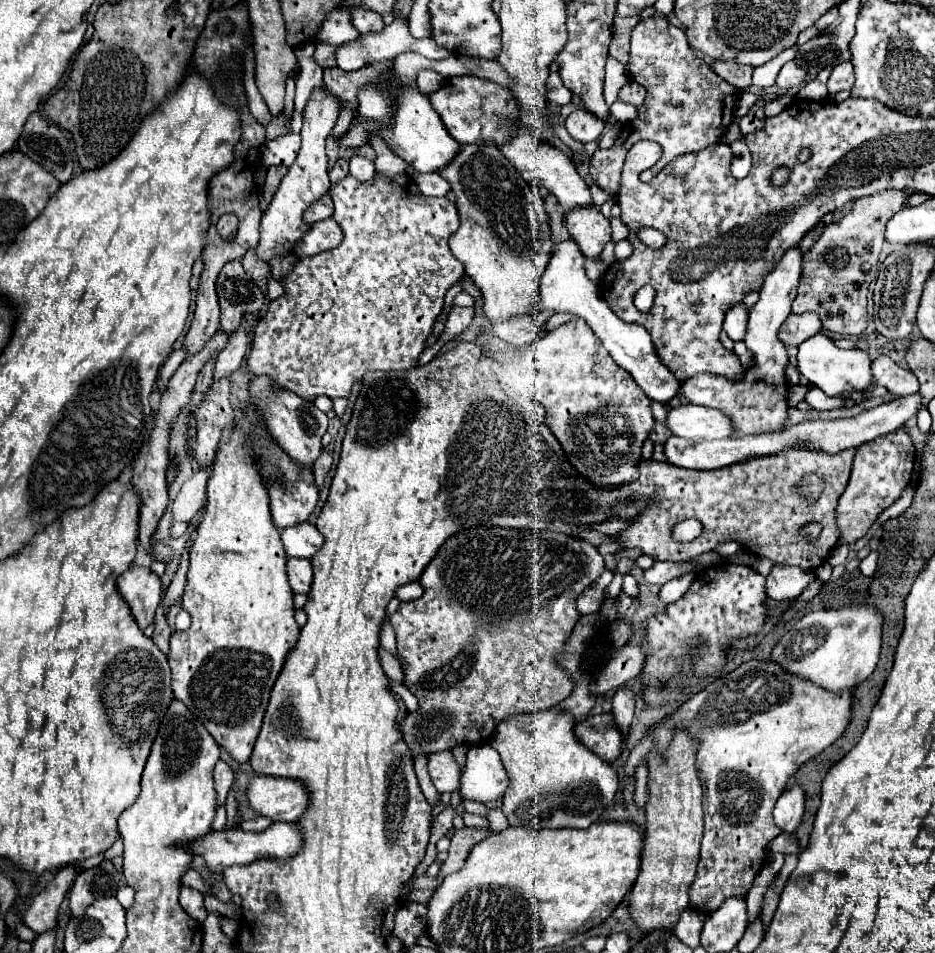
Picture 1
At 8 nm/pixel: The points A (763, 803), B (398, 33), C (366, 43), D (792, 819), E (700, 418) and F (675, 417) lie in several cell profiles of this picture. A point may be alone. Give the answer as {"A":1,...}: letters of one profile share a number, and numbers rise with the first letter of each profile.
{"A":1,"B":2,"C":2,"D":3,"E":4,"F":4}

